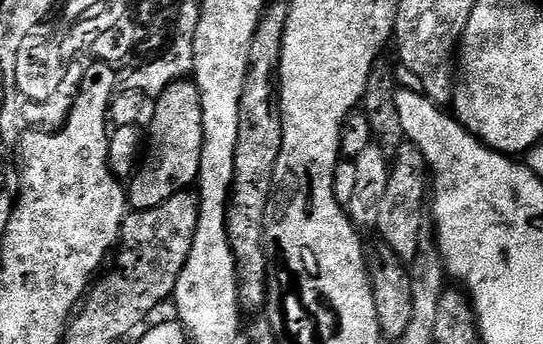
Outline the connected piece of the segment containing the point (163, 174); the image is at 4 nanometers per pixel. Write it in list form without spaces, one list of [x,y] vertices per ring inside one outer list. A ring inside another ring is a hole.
[[[176,80],[168,86],[153,102],[149,124],[150,137],[148,133],[144,156],[128,181],[128,205],[134,211],[160,207],[172,195],[189,190],[198,180],[204,147],[204,111],[200,91],[193,80]]]

